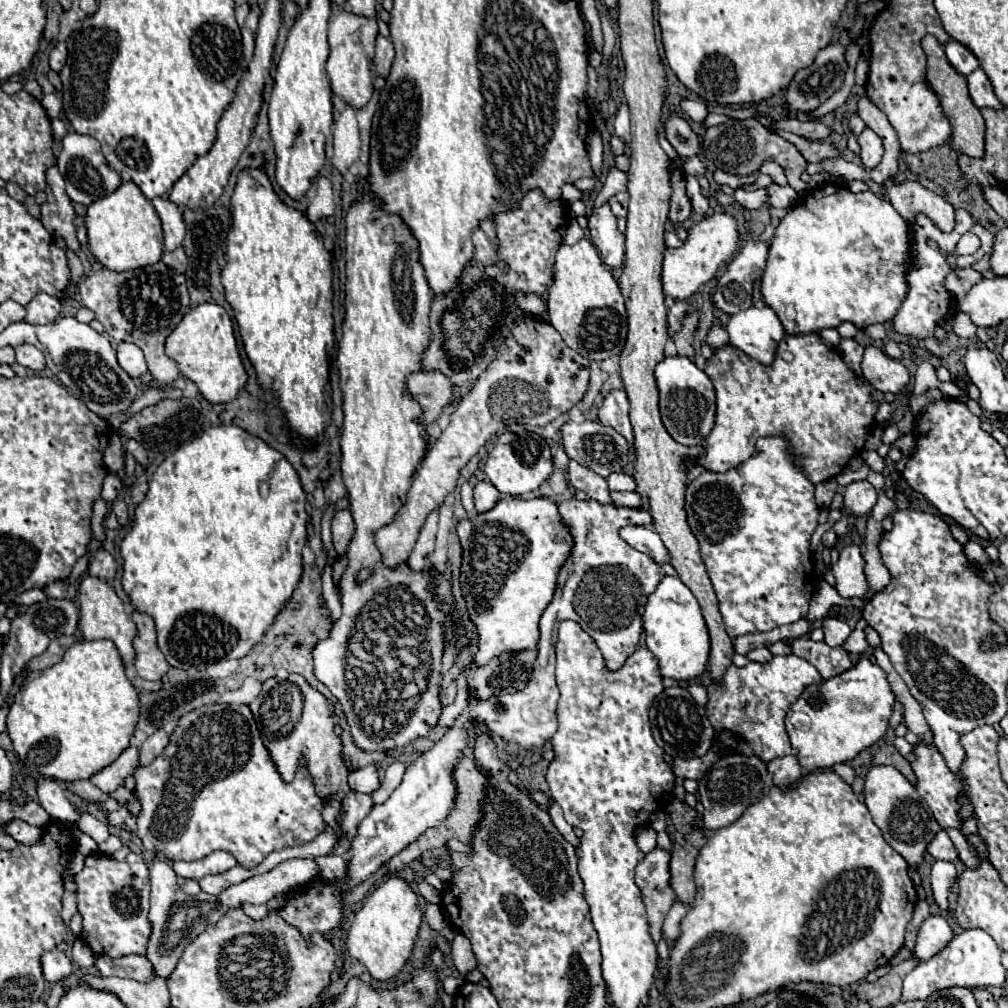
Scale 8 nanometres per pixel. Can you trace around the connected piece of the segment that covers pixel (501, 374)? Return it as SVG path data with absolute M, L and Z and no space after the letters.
M530 317L520 319L514 325L512 337L504 339L500 357L488 367L486 373L482 373L474 389L460 401L450 417L450 425L422 459L414 483L406 493L406 503L398 509L394 521L376 531L374 539L382 555L382 563L390 569L406 563L426 515L438 509L444 497L454 491L460 469L478 453L492 433L500 433L512 423L548 425L562 413L568 413L584 399L588 389L588 371L590 361L572 351L550 323Z

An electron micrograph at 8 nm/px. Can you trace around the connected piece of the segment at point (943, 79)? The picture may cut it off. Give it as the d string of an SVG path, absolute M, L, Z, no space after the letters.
M926 35L922 39L922 49L926 53L926 83L928 87L936 93L936 97L940 99L942 111L948 117L950 125L952 125L952 135L950 135L950 147L954 151L960 151L968 157L982 157L982 145L984 145L984 121L982 115L978 111L978 107L970 101L968 95L968 87L966 87L966 79L962 75L958 75L954 71L954 67L946 61L944 55L944 47L942 43L938 43L938 39L934 35Z

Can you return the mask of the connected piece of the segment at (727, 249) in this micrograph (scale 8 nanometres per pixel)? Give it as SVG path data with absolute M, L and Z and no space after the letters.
M714 213L696 223L680 249L664 251L664 265L662 265L664 295L674 299L688 299L692 293L698 291L700 285L714 279L718 267L726 265L734 257L738 249L738 235L740 235L738 221L730 213Z

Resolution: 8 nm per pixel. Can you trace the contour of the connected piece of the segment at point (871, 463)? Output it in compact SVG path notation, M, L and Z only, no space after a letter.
M862 451L860 453L860 457L862 457L862 461L870 467L870 469L874 469L874 471L882 471L884 469L885 461L876 453L876 451Z

